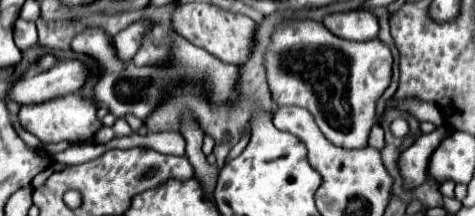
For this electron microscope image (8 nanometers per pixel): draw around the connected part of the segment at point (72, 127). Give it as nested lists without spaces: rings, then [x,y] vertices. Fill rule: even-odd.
[[[81,93],[63,95],[63,97],[57,97],[57,99],[45,101],[45,103],[23,105],[21,111],[19,111],[19,121],[35,137],[43,139],[43,143],[61,143],[61,141],[83,143],[91,135],[95,135],[95,131],[99,131],[103,127],[101,119],[97,117],[97,105],[91,99],[83,97]]]

